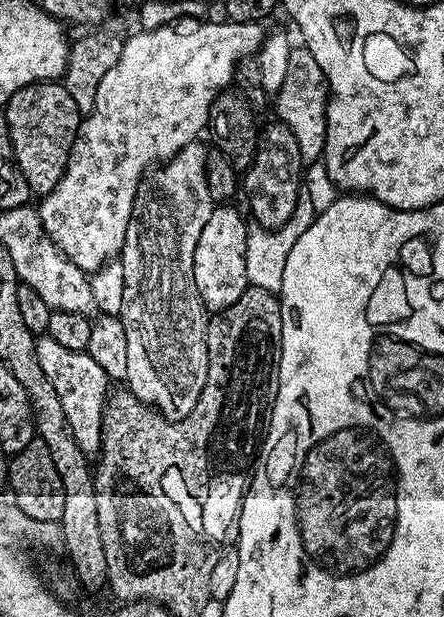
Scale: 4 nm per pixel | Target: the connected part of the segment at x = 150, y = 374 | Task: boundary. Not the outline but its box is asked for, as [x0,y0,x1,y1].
[119,142,215,420]

